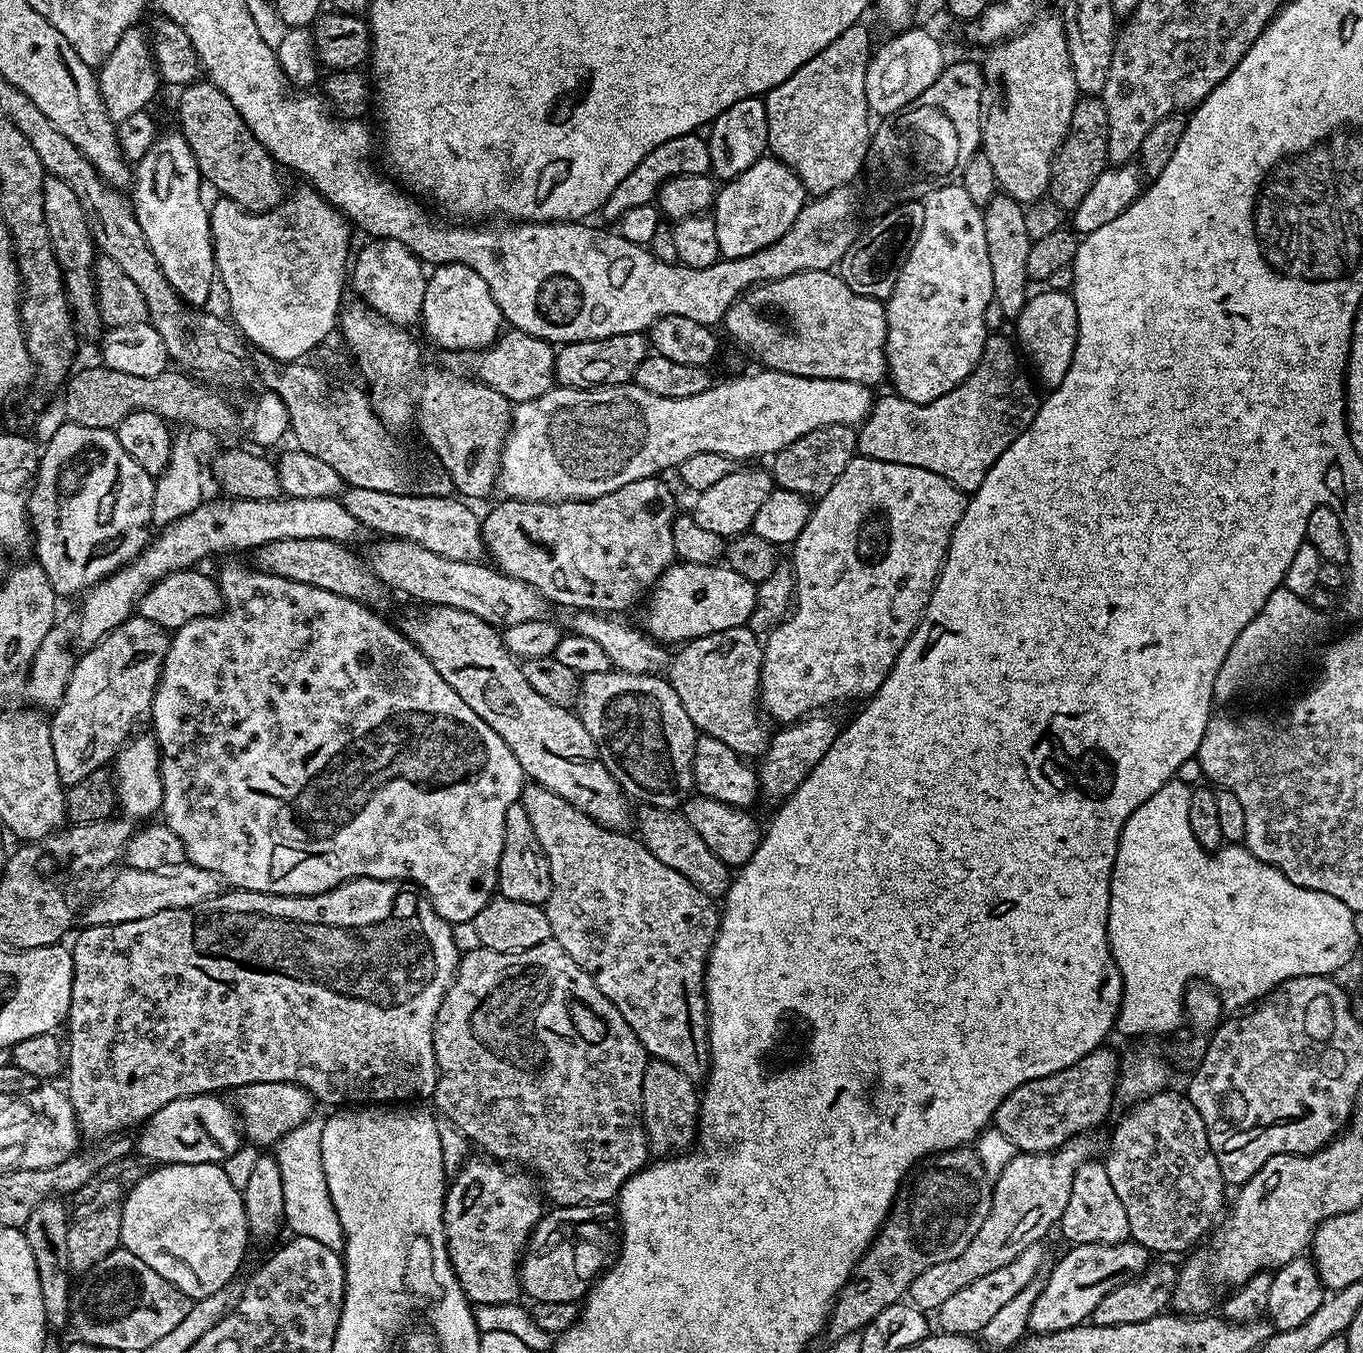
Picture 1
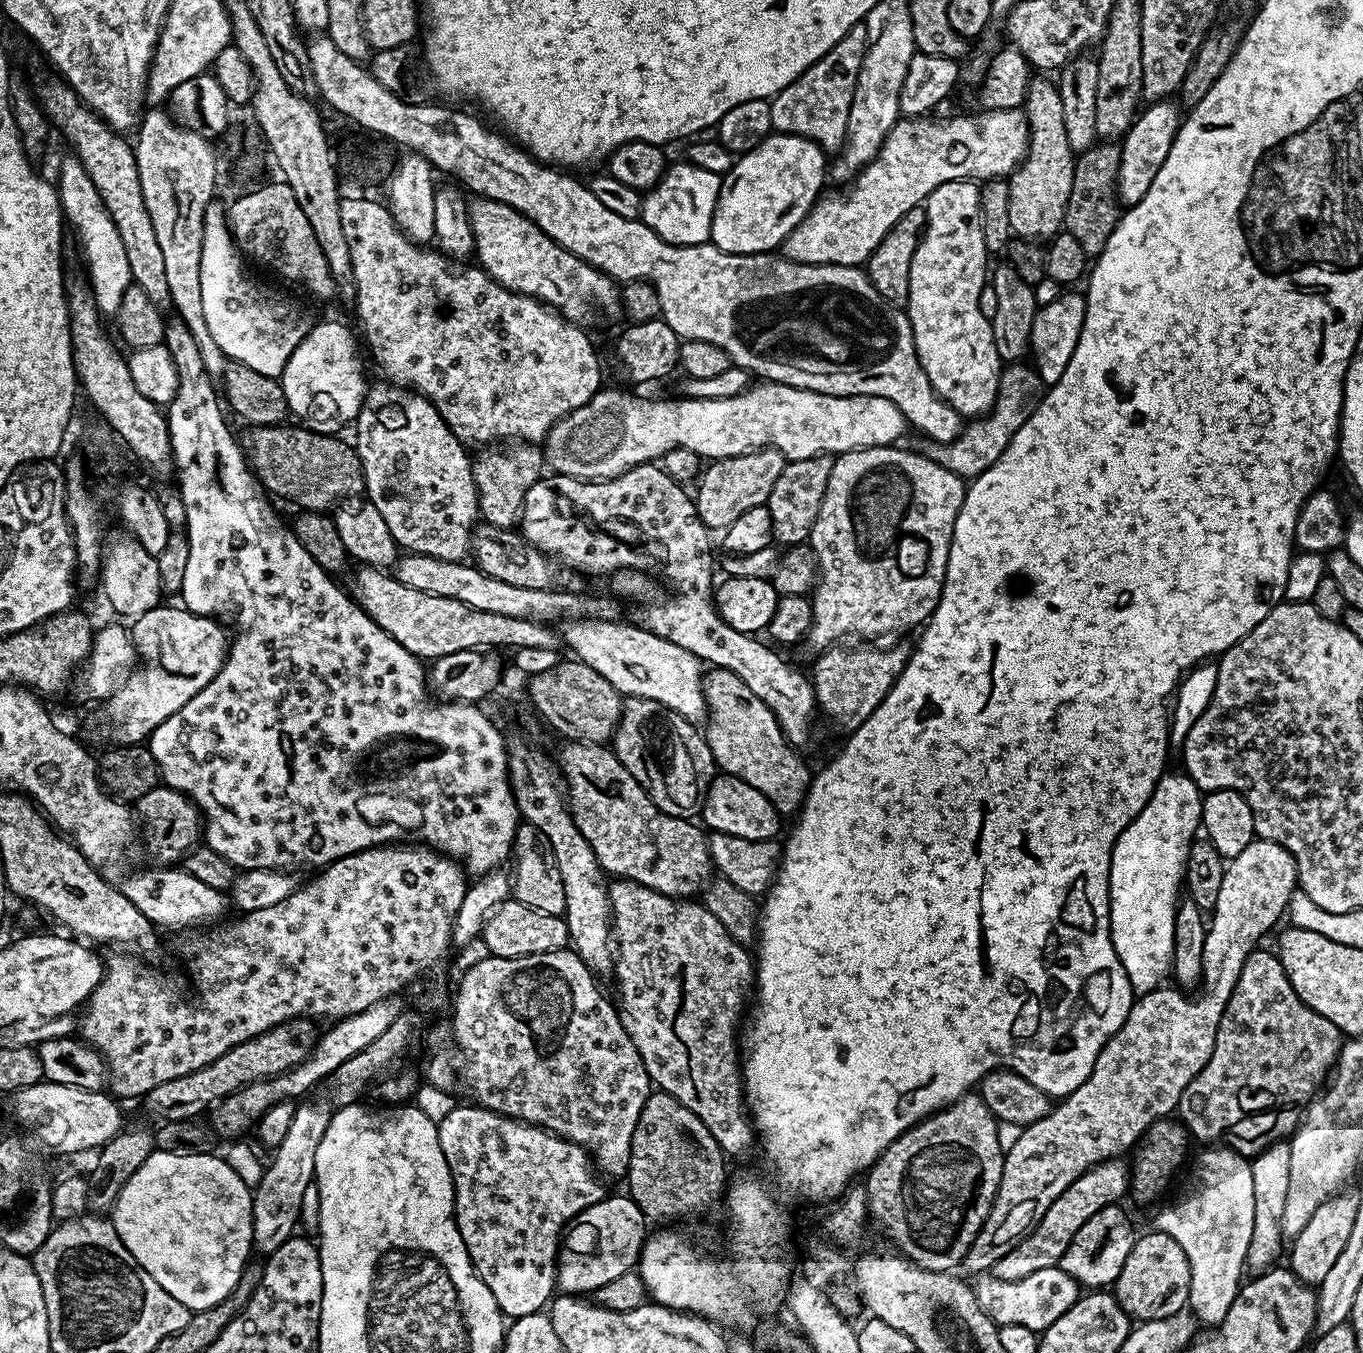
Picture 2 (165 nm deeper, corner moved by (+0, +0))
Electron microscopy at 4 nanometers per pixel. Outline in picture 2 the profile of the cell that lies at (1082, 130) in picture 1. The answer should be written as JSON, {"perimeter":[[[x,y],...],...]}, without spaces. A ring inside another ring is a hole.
{"perimeter":[[[1096,142],[1076,156],[1074,186],[1070,186],[1070,202],[1066,202],[1063,231],[1078,238],[1089,258],[1102,254],[1110,234],[1122,215],[1122,205],[1116,194],[1116,179],[1120,165],[1120,144]]]}

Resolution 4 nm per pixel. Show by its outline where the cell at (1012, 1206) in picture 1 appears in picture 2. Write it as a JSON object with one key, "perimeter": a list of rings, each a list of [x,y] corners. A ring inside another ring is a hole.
{"perimeter":[[[1257,838],[1246,846],[1246,850],[1242,850],[1242,854],[1227,861],[1222,890],[1218,890],[1218,902],[1207,925],[1203,979],[1198,991],[1192,995],[1176,986],[1161,986],[1153,992],[1143,993],[1133,1003],[1127,1022],[1110,1037],[1098,1054],[1090,1078],[1082,1082],[1078,1090],[1063,1097],[1041,1120],[1024,1128],[1022,1138],[1018,1138],[1018,1142],[1014,1142],[1014,1146],[1004,1153],[1002,1182],[982,1230],[978,1230],[970,1250],[964,1256],[963,1271],[987,1273],[1032,1233],[1046,1210],[1050,1210],[1054,1198],[1058,1198],[1066,1186],[1074,1183],[1095,1164],[1123,1157],[1127,1148],[1135,1149],[1155,1120],[1171,1117],[1179,1109],[1182,1090],[1194,1082],[1206,1062],[1210,1062],[1210,1054],[1214,1054],[1218,1022],[1222,1022],[1226,1002],[1230,1002],[1230,994],[1238,982],[1238,974],[1242,974],[1242,966],[1246,966],[1246,958],[1257,951],[1259,944],[1256,943],[1280,919],[1285,919],[1288,904],[1296,891],[1296,859],[1290,850],[1278,846],[1278,842]]]}

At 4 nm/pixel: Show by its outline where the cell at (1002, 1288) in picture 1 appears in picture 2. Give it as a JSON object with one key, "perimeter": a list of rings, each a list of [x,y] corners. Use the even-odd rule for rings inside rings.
{"perimeter":[[[1113,1158],[1102,1164],[1095,1164],[1088,1172],[1082,1173],[1074,1183],[1066,1186],[1066,1190],[1062,1190],[1062,1194],[1054,1198],[1050,1210],[1046,1210],[1046,1214],[1036,1223],[1032,1233],[990,1269],[991,1275],[999,1280],[1021,1280],[1026,1278],[1026,1274],[1034,1274],[1034,1270],[1057,1267],[1062,1254],[1066,1254],[1074,1234],[1082,1230],[1086,1218],[1098,1214],[1098,1210],[1102,1210],[1108,1204],[1120,1202],[1120,1199],[1126,1196],[1130,1188],[1130,1168],[1127,1163],[1123,1164],[1124,1162],[1123,1159]]]}

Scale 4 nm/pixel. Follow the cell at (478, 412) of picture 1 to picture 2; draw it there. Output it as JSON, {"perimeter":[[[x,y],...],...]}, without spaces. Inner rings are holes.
{"perimeter":[[[512,446],[509,452],[492,452],[496,450],[484,450],[480,457],[472,460],[472,477],[476,483],[476,493],[480,503],[480,520],[490,526],[499,528],[515,529],[520,522],[520,511],[524,505],[526,494],[530,486],[542,479],[542,473],[545,471],[544,453],[536,446]]]}

